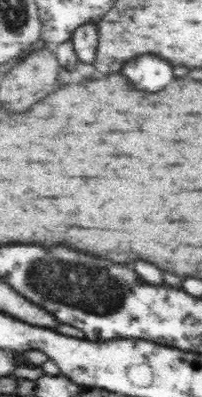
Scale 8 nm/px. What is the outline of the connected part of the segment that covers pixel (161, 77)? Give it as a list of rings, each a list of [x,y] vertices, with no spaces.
[[[146,54],[136,60],[130,60],[122,68],[122,74],[128,76],[138,90],[146,90],[146,92],[158,92],[174,78],[172,66],[164,58],[154,54]]]

